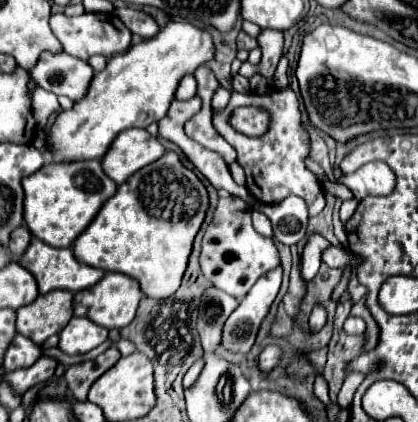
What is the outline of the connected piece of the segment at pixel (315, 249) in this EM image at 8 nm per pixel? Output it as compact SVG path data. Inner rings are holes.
M314 234L308 238L304 252L302 252L302 278L304 282L312 280L320 268L320 254L330 246L328 240L324 240L322 236Z

